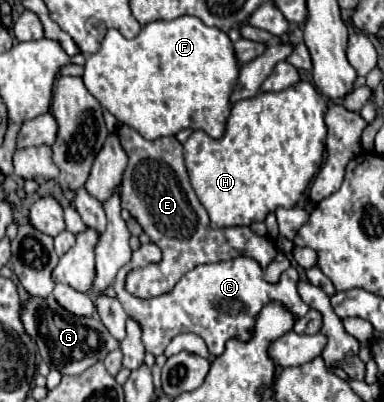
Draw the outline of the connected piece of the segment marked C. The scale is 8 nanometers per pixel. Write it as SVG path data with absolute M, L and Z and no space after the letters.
M155 243L141 245L139 251L133 253L131 261L123 265L113 279L113 289L117 293L117 299L121 301L127 315L141 325L143 345L153 355L161 355L165 347L169 345L169 341L179 333L195 333L203 337L203 341L209 347L209 353L221 355L227 339L231 337L247 339L249 337L257 311L261 311L261 307L273 299L283 301L289 307L289 311L293 311L297 317L303 317L309 311L309 305L297 293L299 275L293 267L289 267L283 273L277 285L271 285L263 279L263 269L259 267L259 263L249 257L237 257L231 261L197 265L185 277L179 279L179 283L173 287L171 293L165 293L157 299L137 299L129 295L125 291L125 275L131 269L145 267L157 261L161 261L161 249Z

